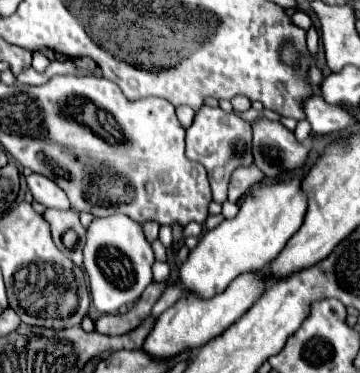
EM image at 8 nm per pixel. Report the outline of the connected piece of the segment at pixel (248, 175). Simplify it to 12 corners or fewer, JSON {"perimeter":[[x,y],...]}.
{"perimeter":[[240,167],[232,173],[228,201],[238,199],[256,183],[264,173],[252,167]]}

